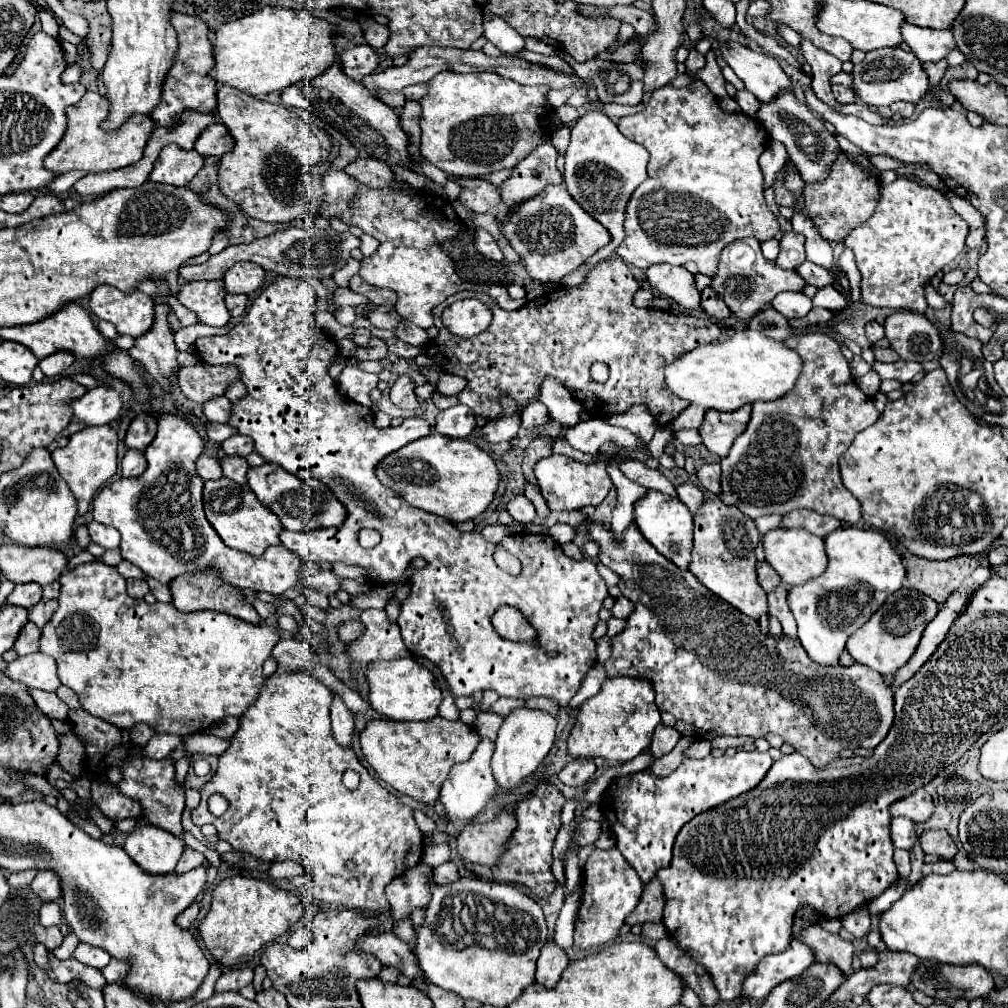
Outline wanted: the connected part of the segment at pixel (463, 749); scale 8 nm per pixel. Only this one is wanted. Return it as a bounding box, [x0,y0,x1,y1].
[361,716,479,804]

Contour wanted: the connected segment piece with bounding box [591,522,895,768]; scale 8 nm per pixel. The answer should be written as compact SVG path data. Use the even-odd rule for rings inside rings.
M591 522L591 540L601 544L599 560L623 578L619 590L635 604L635 612L627 618L625 630L613 638L613 654L605 662L607 676L651 678L659 710L673 714L681 722L693 724L699 738L761 738L765 734L779 734L799 754L809 758L813 766L825 768L831 760L839 758L841 750L859 746L873 750L887 736L895 716L893 692L875 670L867 670L867 666L859 664L849 668L821 666L807 656L797 640L789 636L763 636L755 620L709 592L689 568L679 570L671 560L663 558L663 554L643 538L635 524L625 530L623 542L615 542L609 526Z

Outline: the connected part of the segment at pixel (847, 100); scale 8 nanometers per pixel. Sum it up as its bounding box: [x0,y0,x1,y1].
[833,86,855,104]

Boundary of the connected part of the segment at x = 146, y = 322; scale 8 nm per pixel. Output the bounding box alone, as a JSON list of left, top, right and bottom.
[89,286,155,338]

